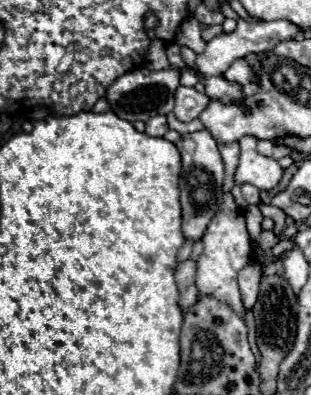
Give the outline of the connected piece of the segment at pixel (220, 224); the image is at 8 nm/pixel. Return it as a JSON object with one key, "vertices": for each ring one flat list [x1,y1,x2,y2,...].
{"vertices":[[224,193,224,201,222,201,218,213,214,215,212,223,208,225,202,241,204,241,204,251,196,259,198,295,216,295,216,299,224,299,224,303,228,303,240,317,244,317,246,311,244,311,242,301,240,301,236,275,244,265,250,263,250,241,248,241,244,215,236,209,230,193]]}

